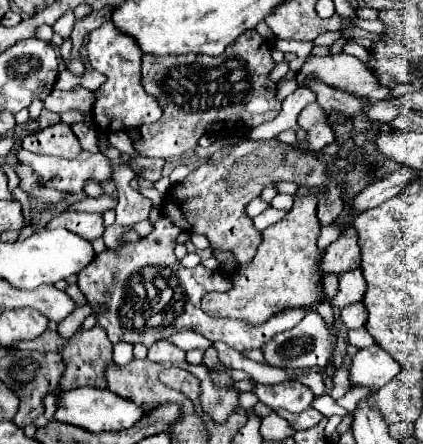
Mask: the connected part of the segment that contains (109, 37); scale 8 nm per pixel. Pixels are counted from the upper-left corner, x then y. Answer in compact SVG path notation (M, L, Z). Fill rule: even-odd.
M108 21L108 25L102 25L100 29L94 29L90 33L90 41L86 49L88 49L90 65L102 75L106 75L106 83L100 87L100 91L94 91L96 95L94 121L100 127L100 131L110 133L124 127L140 127L144 123L154 123L160 119L162 115L160 105L152 95L144 91L140 83L140 59L144 53L136 49L136 41L132 41L132 37L128 37L126 33L116 33L116 25Z

